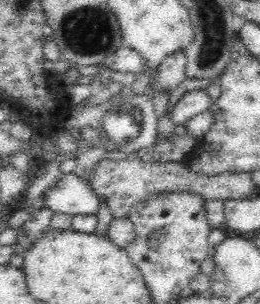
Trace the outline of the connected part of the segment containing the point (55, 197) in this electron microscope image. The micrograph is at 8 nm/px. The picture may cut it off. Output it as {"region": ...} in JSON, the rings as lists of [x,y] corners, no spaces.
{"region":[[[74,172],[60,174],[54,183],[44,190],[44,207],[54,212],[74,215],[96,214],[100,197],[92,191],[90,184]]]}

